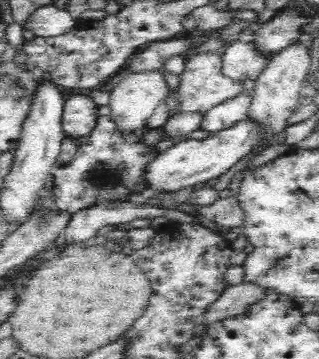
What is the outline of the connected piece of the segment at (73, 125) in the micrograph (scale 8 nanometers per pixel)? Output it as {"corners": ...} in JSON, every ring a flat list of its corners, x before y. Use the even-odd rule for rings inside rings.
{"corners":[[71,95,64,107,62,124,71,139,89,136,99,115,99,106,91,95]]}

